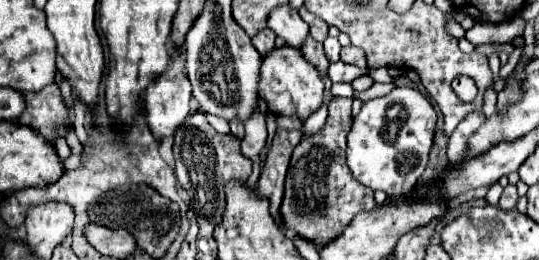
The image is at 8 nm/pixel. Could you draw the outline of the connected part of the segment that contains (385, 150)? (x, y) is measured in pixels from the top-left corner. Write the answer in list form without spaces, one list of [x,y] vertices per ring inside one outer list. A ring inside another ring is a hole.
[[[398,86],[382,98],[368,100],[354,118],[348,134],[346,164],[352,176],[360,184],[372,190],[382,190],[388,196],[410,192],[428,166],[436,122],[438,114],[434,104],[416,88]]]

